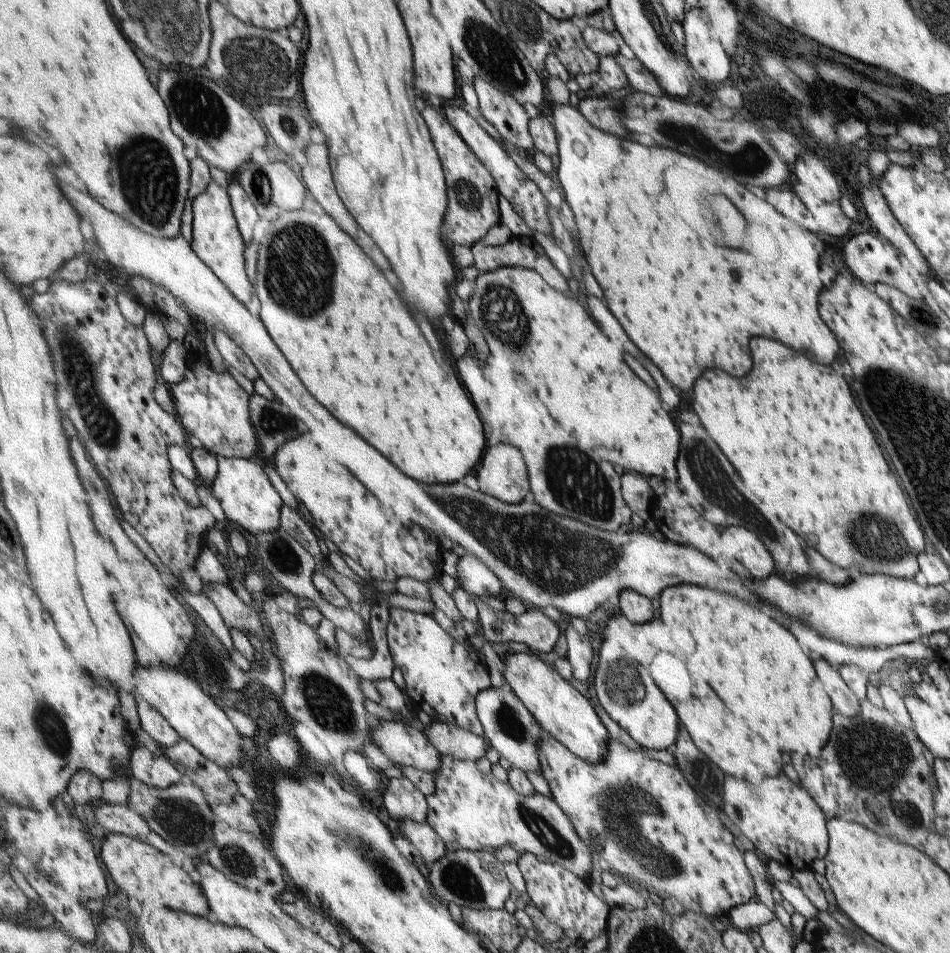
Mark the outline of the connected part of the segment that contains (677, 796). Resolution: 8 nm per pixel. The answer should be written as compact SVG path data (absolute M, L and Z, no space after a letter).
M542 730L540 741L538 742L538 753L541 763L541 774L545 778L553 799L557 801L557 804L565 811L565 814L569 815L572 819L572 823L579 831L581 838L584 839L589 845L589 850L597 852L599 846L603 848L603 844L607 840L615 842L617 846L621 846L621 850L625 850L641 868L647 868L649 870L649 880L651 884L657 888L657 886L663 886L663 892L665 896L671 896L675 898L682 905L685 913L691 911L700 915L708 916L721 916L725 914L729 908L735 908L737 905L744 902L751 901L753 898L753 881L749 872L747 872L746 866L743 866L743 858L741 858L741 852L733 846L733 836L725 830L725 826L721 824L717 812L711 805L707 806L687 784L686 780L683 780L683 776L673 768L673 765L663 764L659 760L653 760L649 756L645 756L645 752L639 750L631 750L628 746L621 744L621 742L610 741L607 748L607 756L605 760L597 761L594 763L587 762L585 759L579 758L576 754L573 754L572 750L569 750L565 743L559 742L551 733Z

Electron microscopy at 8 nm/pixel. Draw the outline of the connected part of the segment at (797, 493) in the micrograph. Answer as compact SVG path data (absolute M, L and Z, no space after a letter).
M753 338L753 370L743 376L743 378L731 378L729 374L721 372L721 370L705 370L705 374L701 374L701 378L696 380L696 384L692 388L693 402L691 402L691 408L700 420L700 425L704 427L709 434L713 434L713 442L717 442L717 446L721 450L725 450L725 456L729 458L729 462L733 462L733 468L737 470L737 474L741 474L741 478L745 478L745 484L751 486L751 490L755 492L755 496L759 496L767 506L771 506L771 510L777 514L777 518L781 519L781 522L785 523L809 548L817 550L823 558L826 558L831 564L838 566L842 569L848 569L853 564L859 564L859 552L855 550L853 542L851 542L851 528L853 524L863 516L863 514L871 514L871 516L879 516L887 522L893 522L895 528L901 532L901 536L905 538L905 544L909 546L909 556L907 560L909 562L909 570L907 574L899 575L899 579L911 579L911 576L915 574L917 566L915 566L915 556L925 550L926 544L923 544L923 534L921 534L921 528L919 524L915 522L915 518L911 516L911 512L907 512L907 500L897 484L897 478L895 474L891 474L887 462L883 460L883 454L881 454L881 448L877 446L871 430L867 428L861 412L857 410L851 394L849 394L849 388L845 384L845 380L831 368L831 366L821 366L817 362L811 362L807 356L797 353L791 347L785 346L784 343L775 342L775 340L767 340L767 338Z

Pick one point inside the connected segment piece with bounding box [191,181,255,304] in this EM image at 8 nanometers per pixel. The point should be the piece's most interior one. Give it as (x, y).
(216, 236)

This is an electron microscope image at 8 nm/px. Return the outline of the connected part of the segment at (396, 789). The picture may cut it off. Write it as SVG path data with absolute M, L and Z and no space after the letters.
M402 774L399 778L390 778L385 781L385 785L384 806L396 822L400 824L403 819L411 819L424 823L428 820L428 797L408 776Z

